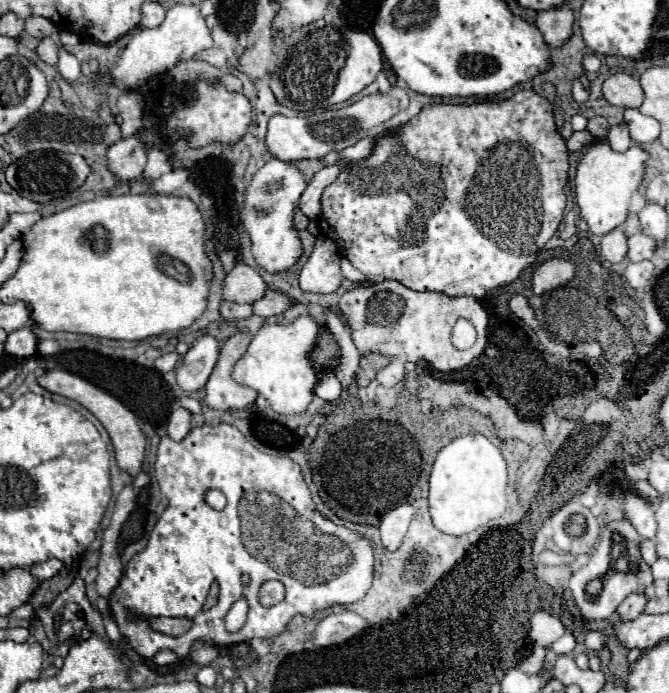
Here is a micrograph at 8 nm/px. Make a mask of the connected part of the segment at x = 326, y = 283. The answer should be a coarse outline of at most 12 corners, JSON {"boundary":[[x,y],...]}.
{"boundary":[[317,236],[299,284],[329,294],[341,286],[341,252]]}

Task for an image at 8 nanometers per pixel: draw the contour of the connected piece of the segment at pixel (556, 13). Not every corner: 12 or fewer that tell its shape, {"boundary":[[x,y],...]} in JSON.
{"boundary":[[571,2],[537,12],[535,24],[549,46],[571,36]]}

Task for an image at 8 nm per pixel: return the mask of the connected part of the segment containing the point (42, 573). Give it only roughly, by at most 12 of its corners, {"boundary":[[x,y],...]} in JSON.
{"boundary":[[61,560],[33,564],[29,570],[37,580],[53,578]]}

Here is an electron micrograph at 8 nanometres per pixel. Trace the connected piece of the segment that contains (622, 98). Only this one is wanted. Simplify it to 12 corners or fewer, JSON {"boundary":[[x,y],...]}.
{"boundary":[[627,72],[611,74],[603,96],[617,108],[639,108],[643,90]]}

